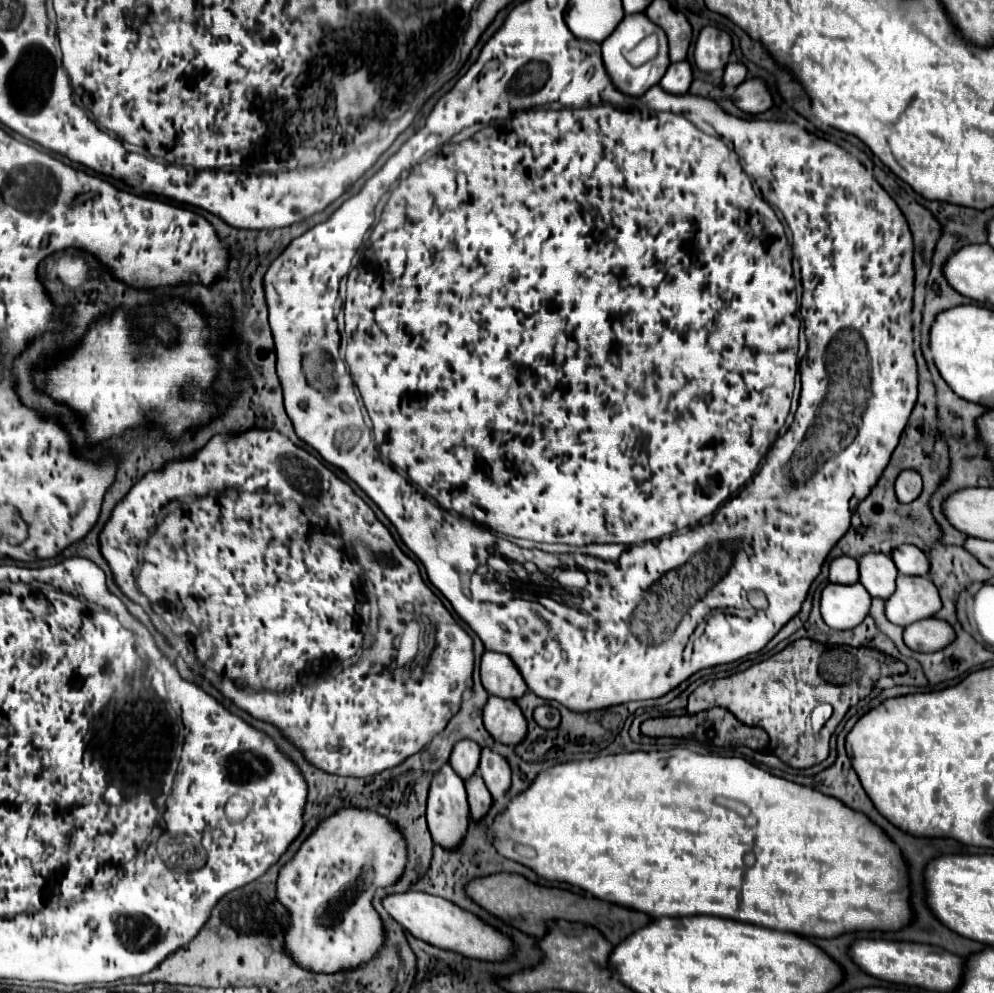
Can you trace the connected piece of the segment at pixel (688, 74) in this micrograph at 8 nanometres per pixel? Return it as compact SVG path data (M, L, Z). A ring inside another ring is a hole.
M684 60L684 62L668 66L664 78L660 80L660 86L662 86L662 90L666 90L670 94L686 94L690 88L690 82L692 82L692 68Z

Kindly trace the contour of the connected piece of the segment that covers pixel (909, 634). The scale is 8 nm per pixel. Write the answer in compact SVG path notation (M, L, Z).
M926 618L904 628L904 644L916 652L934 652L954 640L954 630L948 622Z

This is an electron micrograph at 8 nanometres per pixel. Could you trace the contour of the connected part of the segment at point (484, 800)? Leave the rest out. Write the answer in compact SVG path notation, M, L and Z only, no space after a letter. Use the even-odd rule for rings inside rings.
M474 772L470 778L464 780L466 782L466 792L468 792L468 804L470 804L470 814L474 820L480 820L490 804L492 804L492 796L484 784L484 780Z

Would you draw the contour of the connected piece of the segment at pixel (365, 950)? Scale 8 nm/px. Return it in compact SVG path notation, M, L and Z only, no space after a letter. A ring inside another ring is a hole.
M346 808L320 822L296 856L280 868L278 900L292 914L286 948L294 960L316 972L356 968L382 946L382 922L372 908L376 888L390 886L402 876L406 848L394 824L376 812Z

